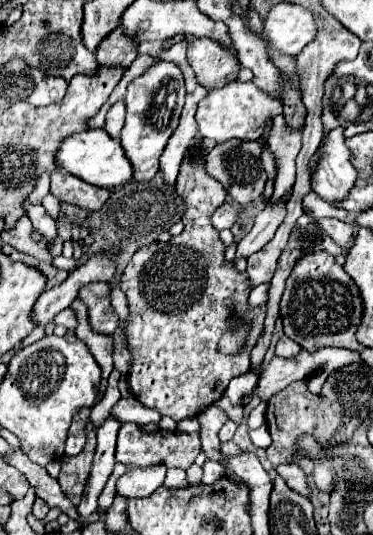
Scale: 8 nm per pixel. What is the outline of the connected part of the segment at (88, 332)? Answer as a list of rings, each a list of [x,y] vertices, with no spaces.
[[[76,298],[70,308],[74,310],[76,314],[76,320],[78,320],[78,326],[76,326],[76,336],[88,346],[88,350],[92,352],[94,360],[98,362],[100,370],[102,370],[102,382],[100,382],[100,390],[98,390],[98,398],[96,402],[102,400],[104,392],[106,392],[106,382],[108,382],[108,376],[112,372],[112,336],[106,336],[106,334],[98,334],[92,330],[90,322],[88,322],[88,310],[86,310],[86,304]]]

